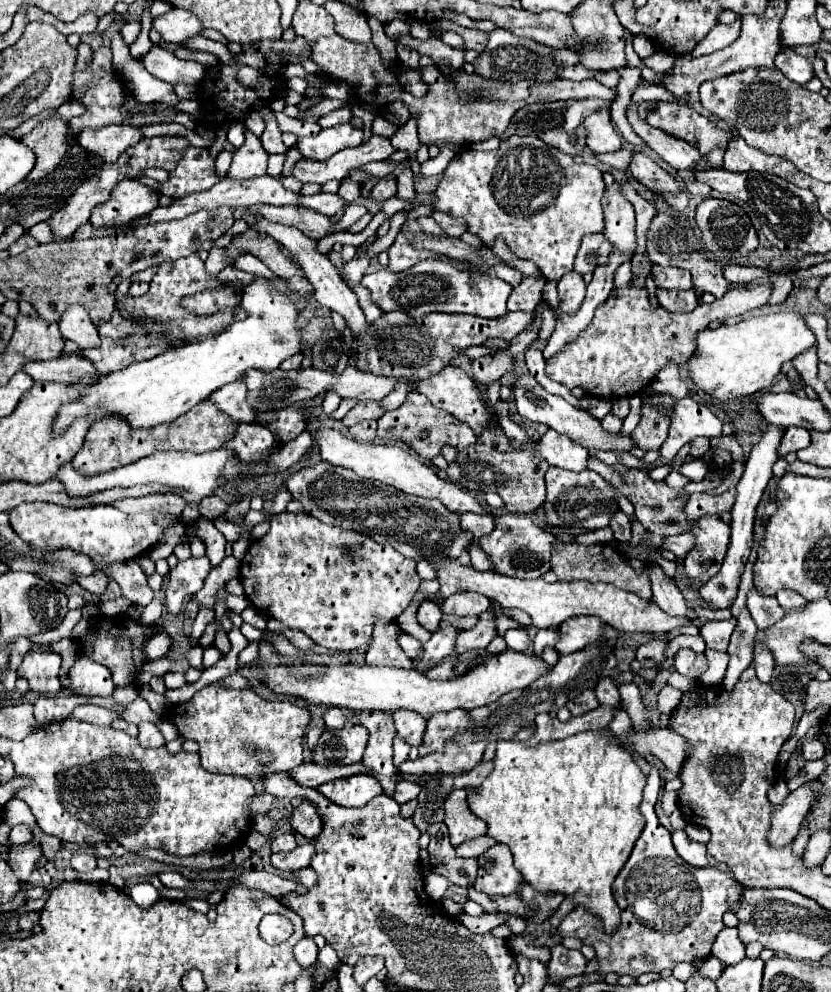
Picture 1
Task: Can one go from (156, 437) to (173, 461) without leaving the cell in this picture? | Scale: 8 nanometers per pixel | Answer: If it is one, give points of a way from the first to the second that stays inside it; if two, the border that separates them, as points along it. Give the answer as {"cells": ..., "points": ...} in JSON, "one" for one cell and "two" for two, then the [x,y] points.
{"cells":"two","points":[[128,466],[160,451],[194,452],[195,454],[212,451]]}

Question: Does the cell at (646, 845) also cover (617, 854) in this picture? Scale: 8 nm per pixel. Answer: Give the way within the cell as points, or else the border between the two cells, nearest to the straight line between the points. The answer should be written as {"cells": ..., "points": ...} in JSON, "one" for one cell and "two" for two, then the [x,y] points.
{"cells":"two","points":[[620,909],[615,900],[612,887],[619,872],[627,863],[637,840],[645,829],[645,817],[640,811],[644,791]]}

